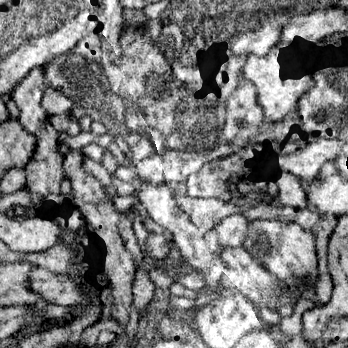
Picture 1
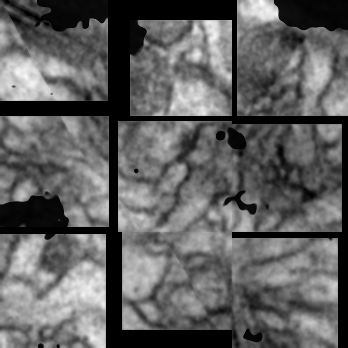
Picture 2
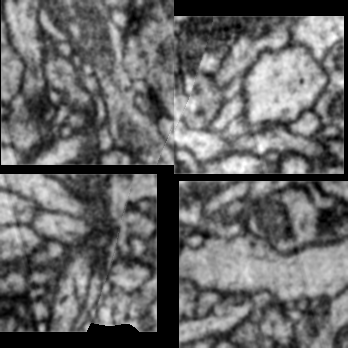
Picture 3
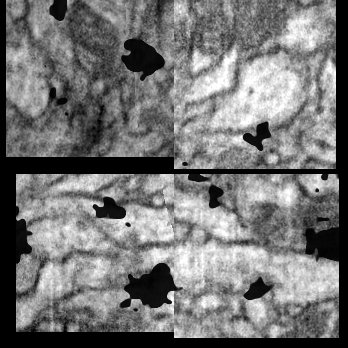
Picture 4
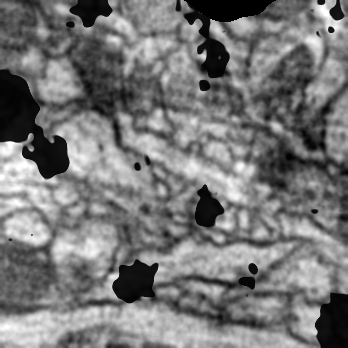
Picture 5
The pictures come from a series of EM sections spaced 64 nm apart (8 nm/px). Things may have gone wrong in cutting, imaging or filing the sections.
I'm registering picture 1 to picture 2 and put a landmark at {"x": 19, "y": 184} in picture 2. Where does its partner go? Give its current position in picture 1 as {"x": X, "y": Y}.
{"x": 288, "y": 174}

